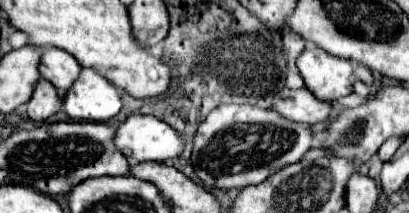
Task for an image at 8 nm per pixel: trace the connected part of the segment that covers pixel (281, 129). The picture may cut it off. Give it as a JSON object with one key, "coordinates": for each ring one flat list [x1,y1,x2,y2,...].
{"coordinates":[[219,105,213,109,207,119,199,125,195,137,193,137,193,153,191,153,191,165,195,175,203,181,207,187,219,187,219,189,243,189,247,185,259,185,285,165,297,163,303,159,303,155,311,149,311,129,307,125,299,125,293,121,283,119,279,113,271,109,257,109,251,105]]}

